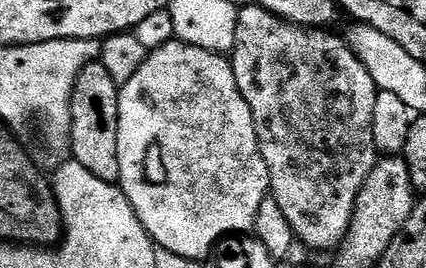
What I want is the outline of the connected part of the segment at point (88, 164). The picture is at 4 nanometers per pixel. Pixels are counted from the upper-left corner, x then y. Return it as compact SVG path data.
M94 60L85 66L75 81L71 95L71 131L69 152L80 167L92 171L97 179L117 182L120 175L118 158L118 116L120 103L118 94L120 86L114 82L112 75L102 66L101 60Z

